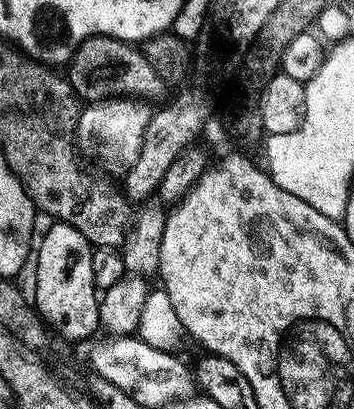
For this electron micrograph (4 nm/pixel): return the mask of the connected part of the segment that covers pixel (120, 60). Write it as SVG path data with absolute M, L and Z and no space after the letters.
M98 34L94 38L85 38L78 45L78 50L68 63L68 81L74 89L75 95L83 103L107 102L110 98L125 98L133 100L150 100L148 98L162 98L166 94L167 79L161 78L152 68L152 64L146 58L145 53L137 45L129 42L121 42L119 38L109 38Z

